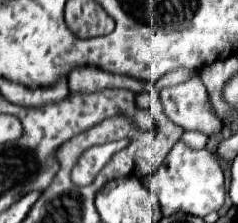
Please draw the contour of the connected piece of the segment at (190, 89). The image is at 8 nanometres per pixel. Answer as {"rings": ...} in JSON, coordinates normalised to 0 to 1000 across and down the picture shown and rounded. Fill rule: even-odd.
{"rings":[[[836,336],[786,372],[693,390],[668,417],[668,462],[710,543],[752,543],[769,578],[819,578],[861,605],[903,605],[929,587],[929,543],[870,498],[870,399]],[[752,507],[752,525],[744,525]]]}

